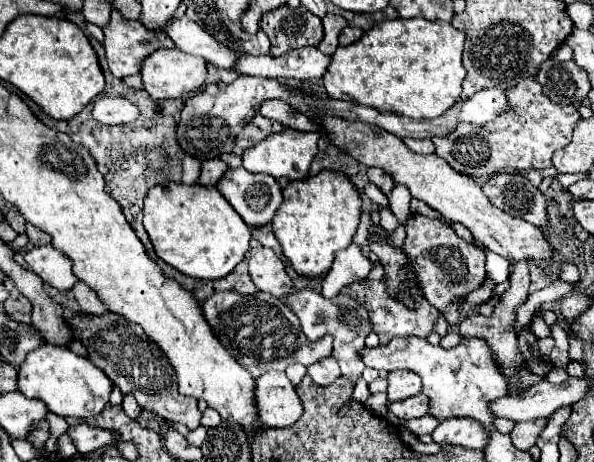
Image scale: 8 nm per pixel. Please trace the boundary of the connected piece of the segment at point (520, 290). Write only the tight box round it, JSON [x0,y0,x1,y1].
[458,262,530,392]

